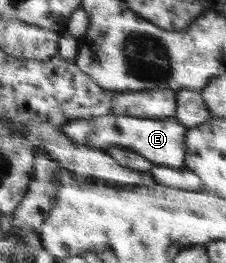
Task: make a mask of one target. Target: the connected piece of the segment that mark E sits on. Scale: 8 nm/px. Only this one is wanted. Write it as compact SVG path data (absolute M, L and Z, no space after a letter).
M107 115L87 120L74 120L61 126L71 140L85 146L106 150L113 146L129 149L156 165L185 167L185 138L187 129L171 118L141 118Z

